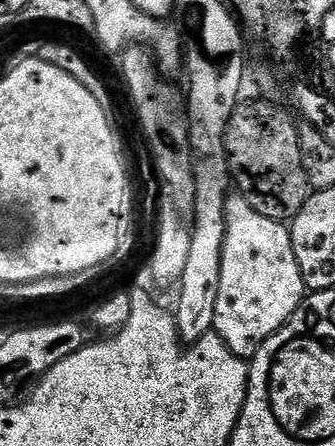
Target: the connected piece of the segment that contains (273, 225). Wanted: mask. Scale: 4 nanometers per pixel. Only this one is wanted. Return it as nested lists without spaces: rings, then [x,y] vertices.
[[[229,196],[226,203],[226,239],[222,247],[222,279],[218,282],[218,307],[214,331],[234,351],[251,359],[296,314],[306,296],[302,271],[294,259],[289,226],[250,207],[245,197]]]

